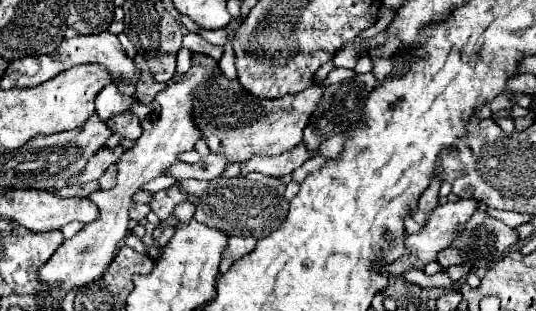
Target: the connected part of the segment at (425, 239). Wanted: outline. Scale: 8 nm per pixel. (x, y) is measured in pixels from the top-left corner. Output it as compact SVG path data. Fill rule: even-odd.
M457 200L455 204L451 204L451 202L447 202L447 204L443 204L443 206L437 206L433 212L431 212L431 218L429 218L429 222L421 228L421 232L419 234L407 234L405 236L405 246L409 248L409 254L405 256L405 258L399 258L399 260L395 260L395 262L391 262L391 264L385 264L385 266L377 266L381 272L389 272L389 274L393 274L393 276L401 276L405 270L409 270L409 268L419 268L419 270L423 270L429 262L433 262L433 260L437 260L437 256L439 256L439 252L443 252L443 250L447 250L453 242L455 242L455 238L459 236L459 232L461 232L461 226L473 216L473 212L479 208L479 202L477 200Z

